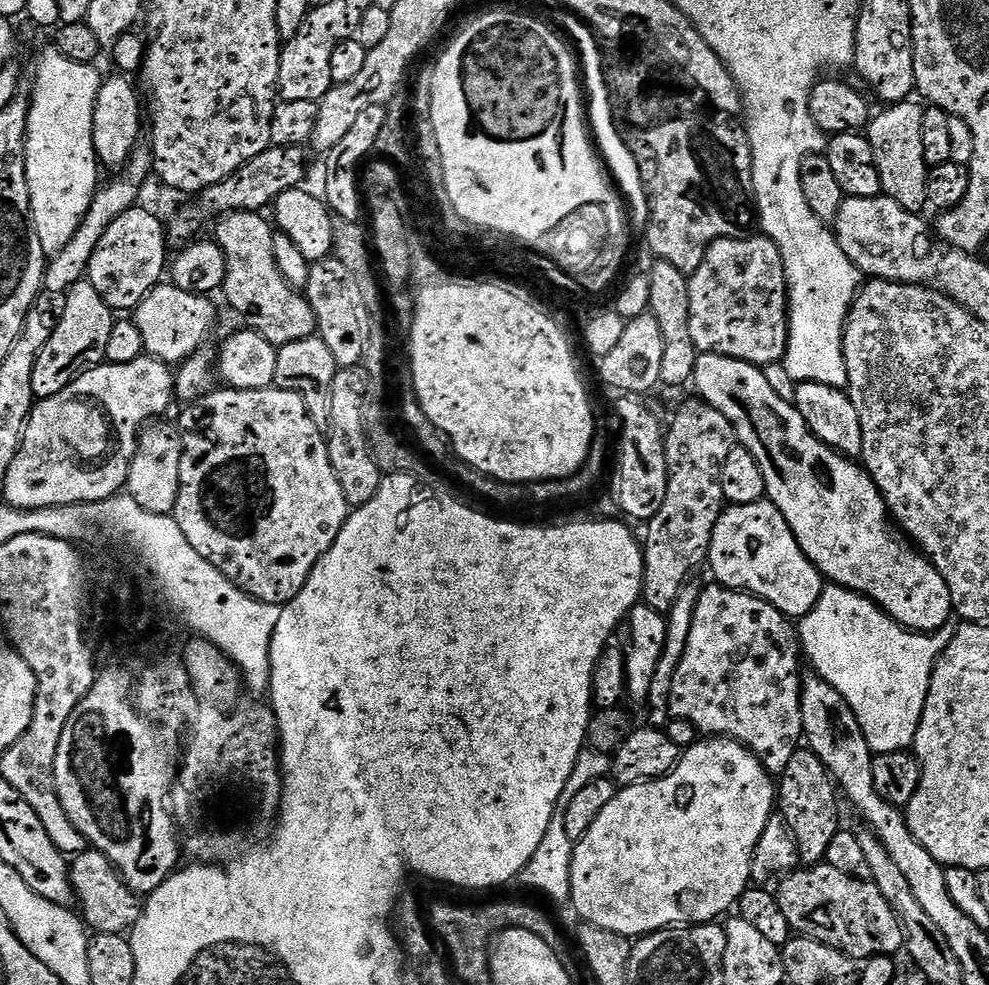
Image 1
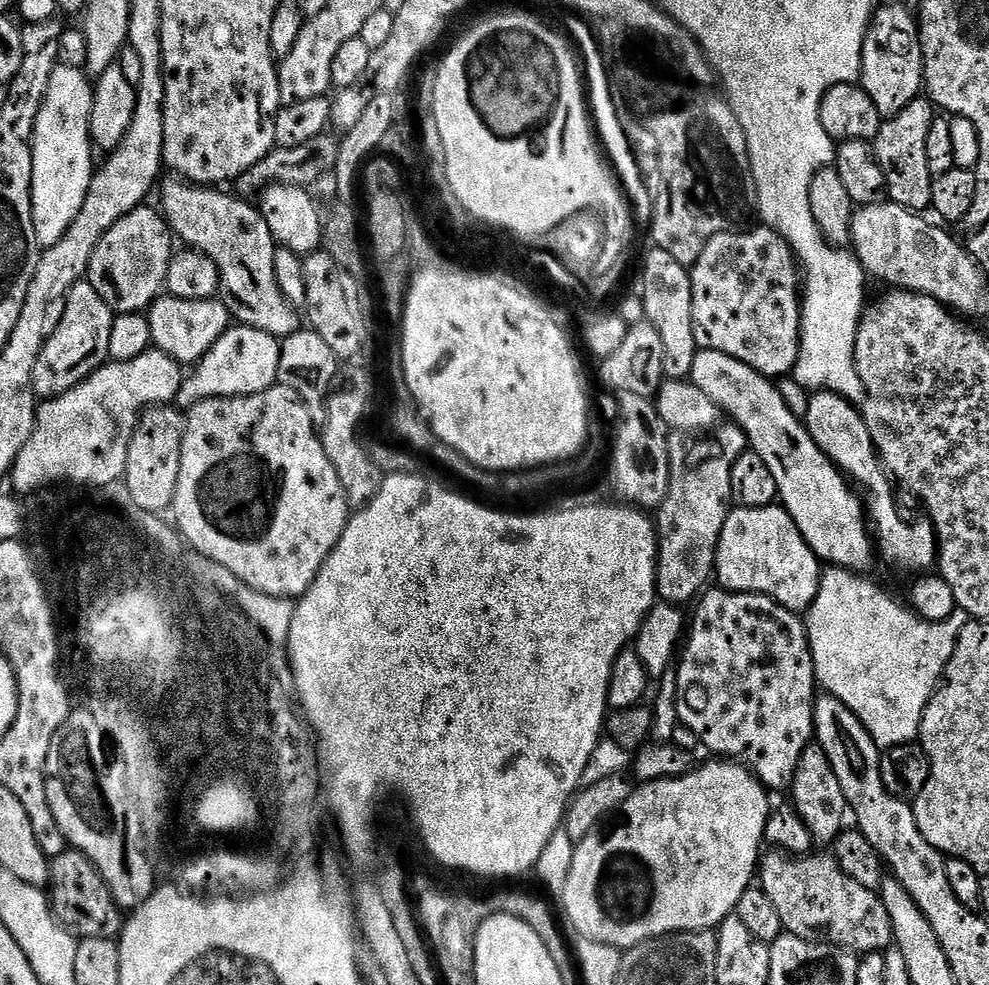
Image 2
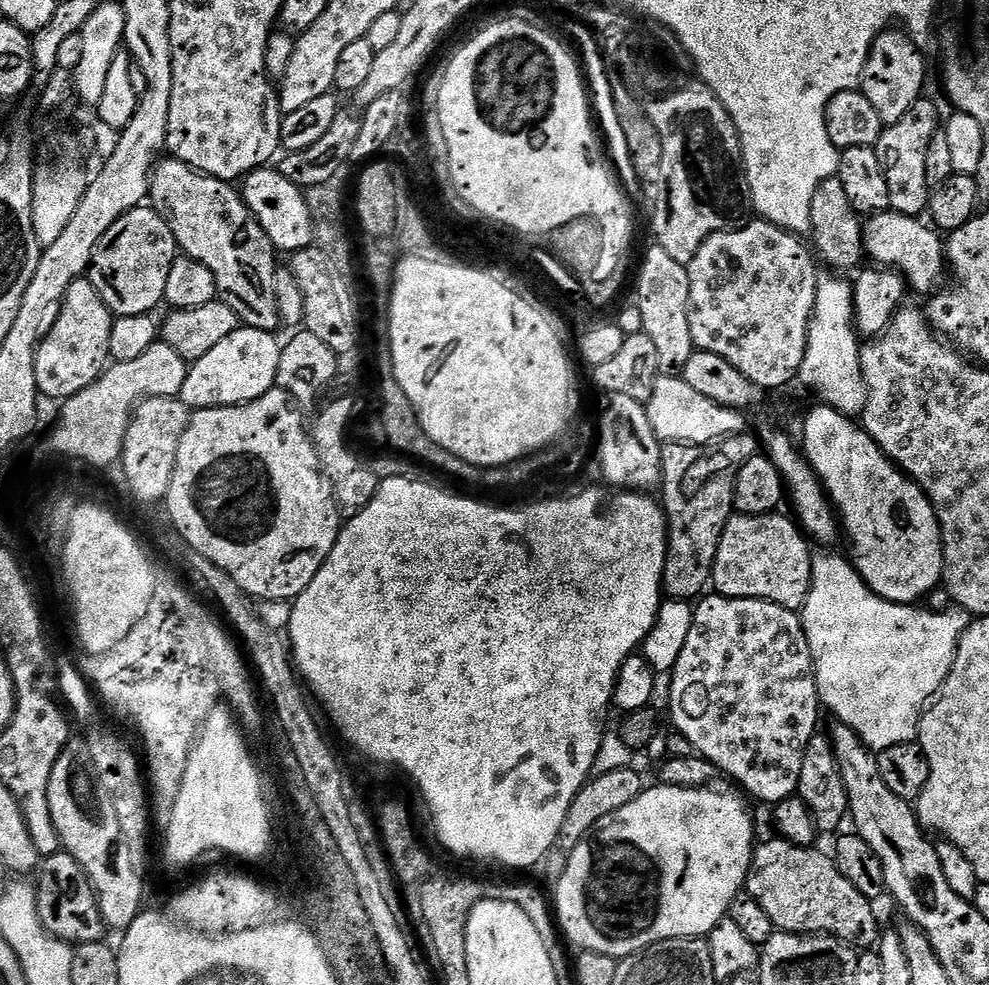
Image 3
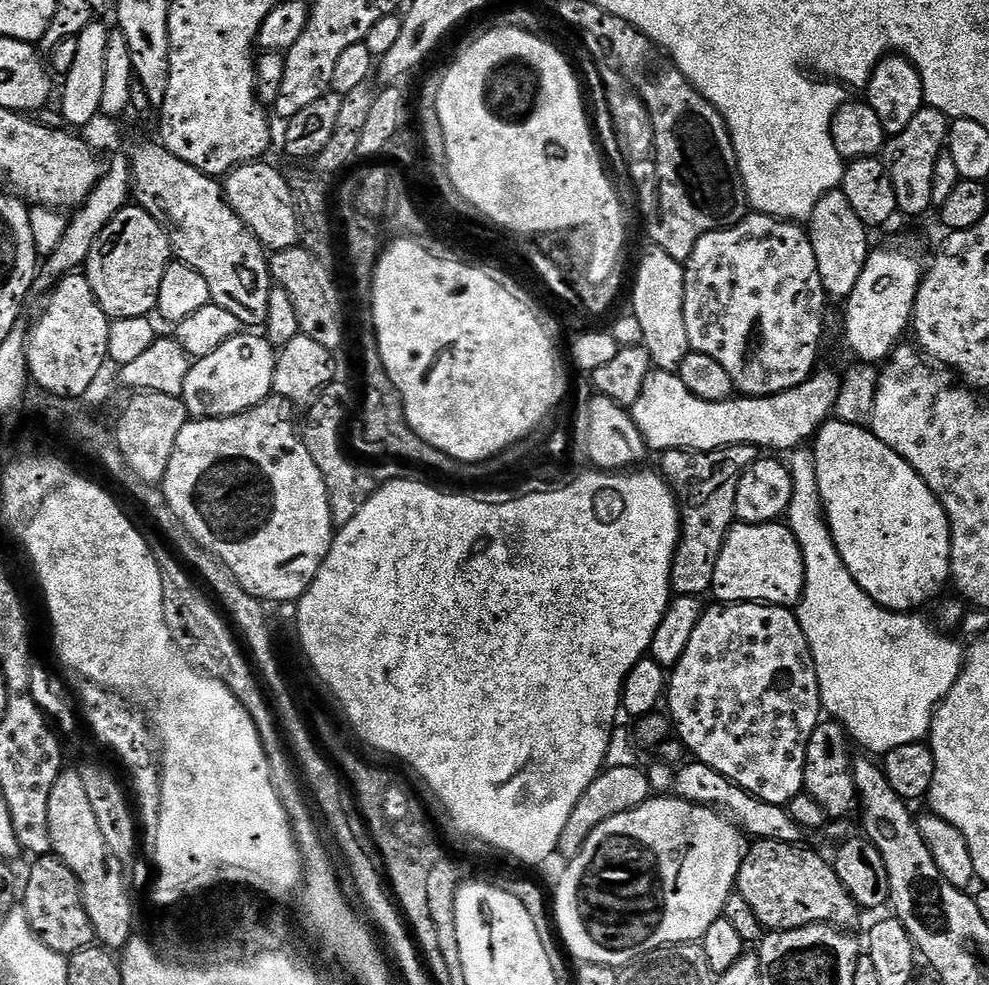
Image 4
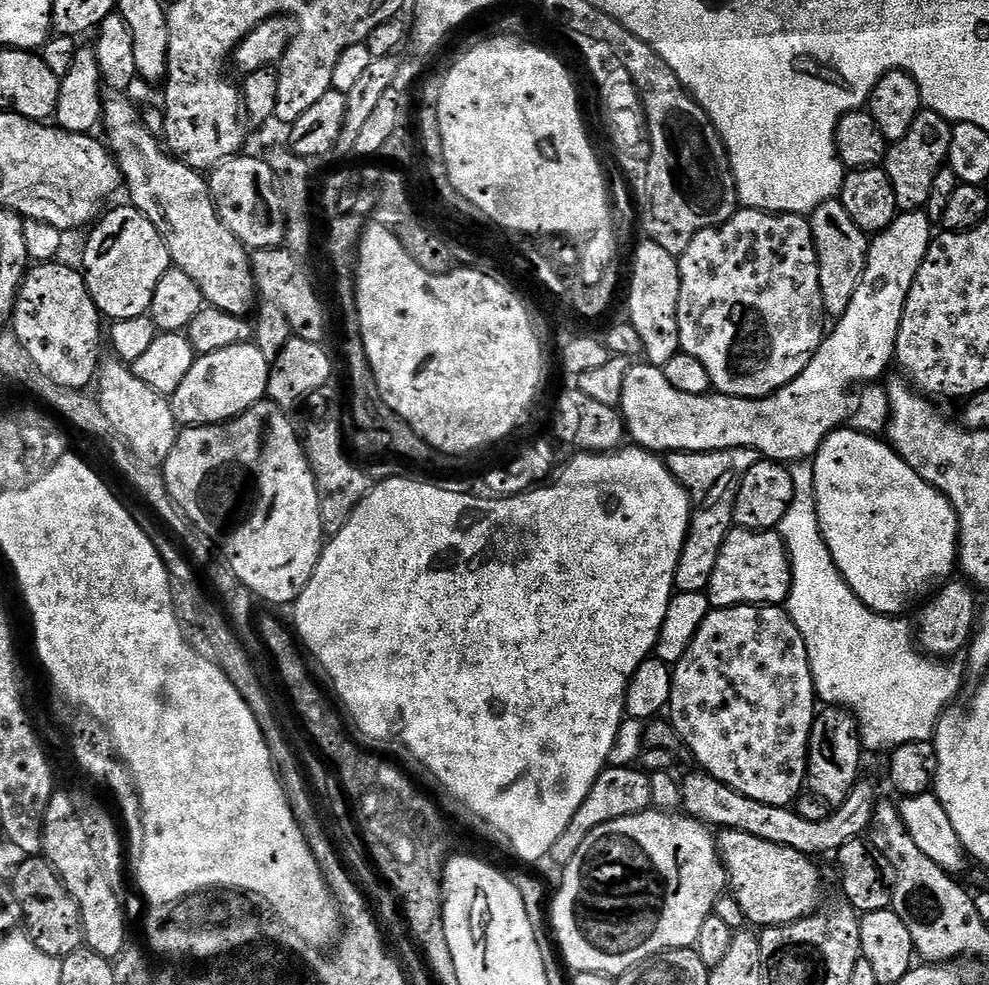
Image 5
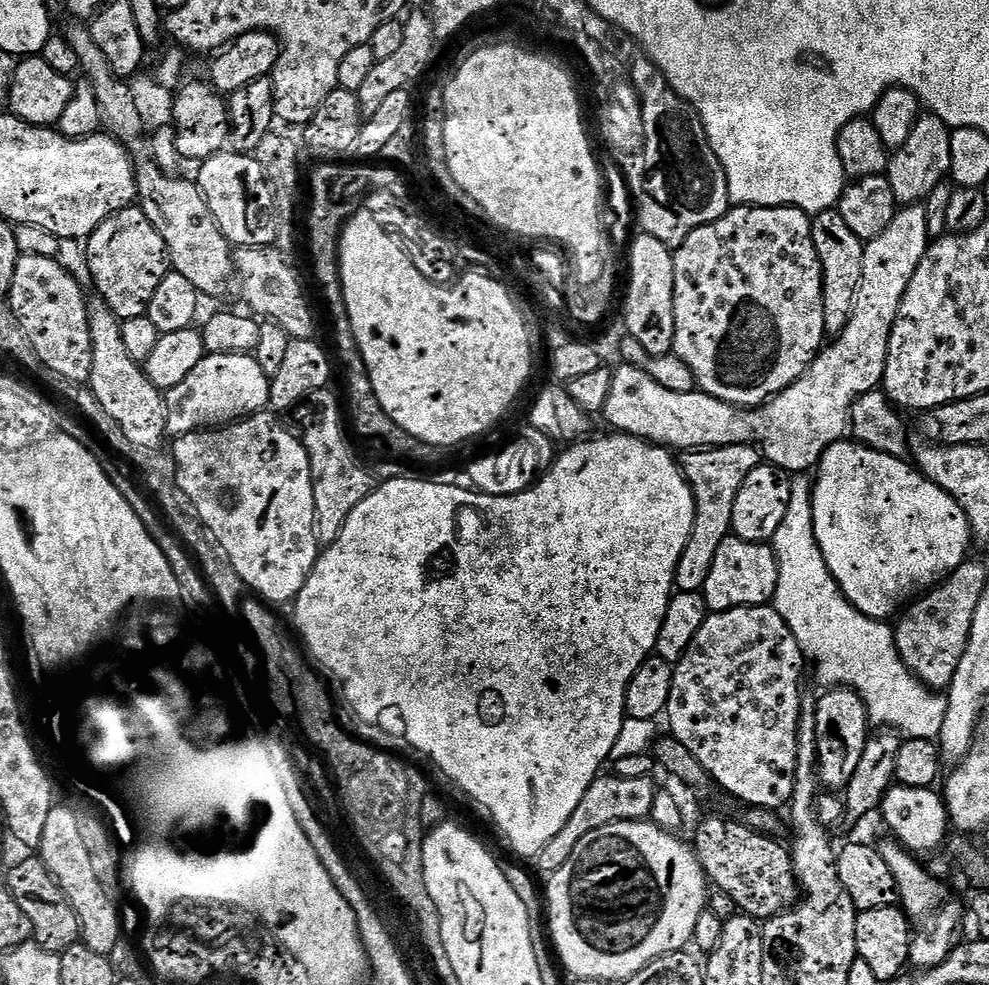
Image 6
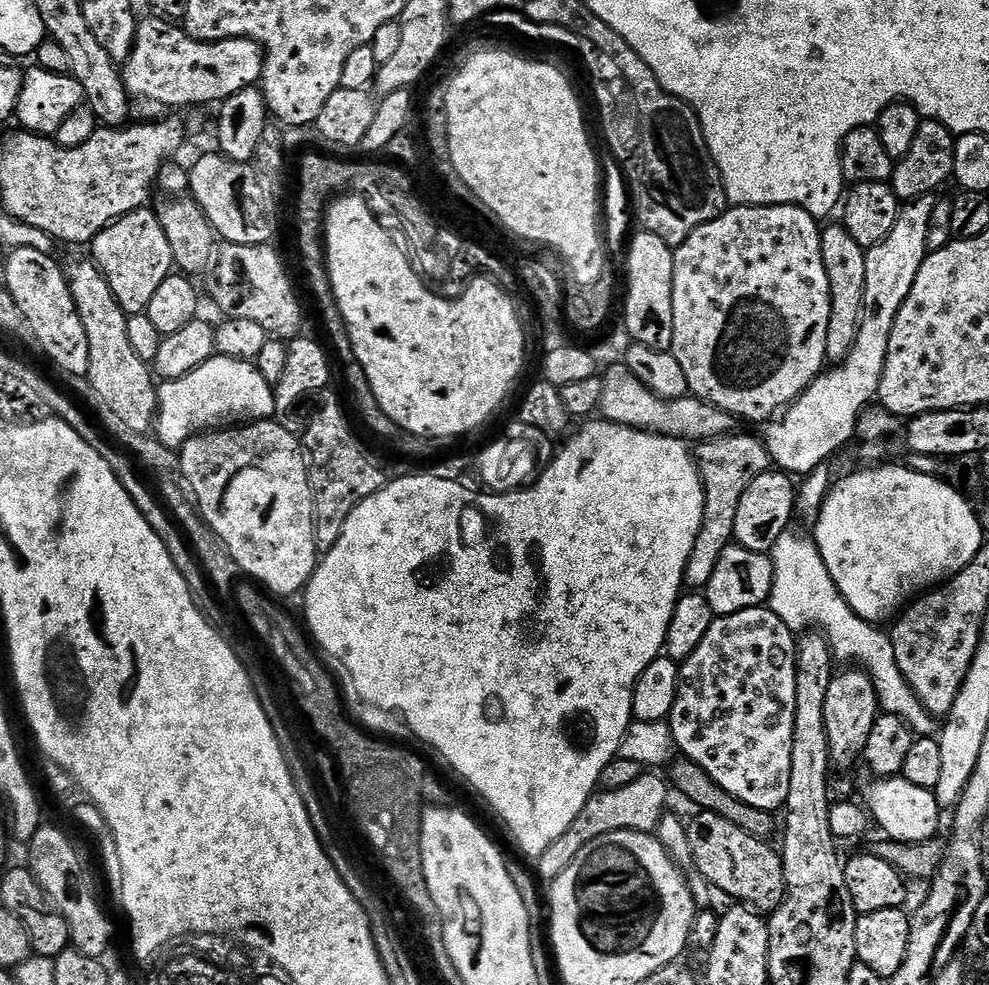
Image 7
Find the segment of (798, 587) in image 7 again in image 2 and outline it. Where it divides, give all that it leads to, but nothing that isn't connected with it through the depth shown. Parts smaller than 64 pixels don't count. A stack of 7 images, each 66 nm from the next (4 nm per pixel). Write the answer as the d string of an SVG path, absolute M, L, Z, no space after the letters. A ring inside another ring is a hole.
M825 567L818 594L806 613L806 627L819 687L827 695L846 702L862 726L866 726L870 738L874 738L882 750L887 750L913 743L919 737L926 706L943 681L944 672L956 649L958 634L969 624L970 617L957 610L942 622L923 620L911 607L904 605L903 608L890 593L883 592L868 578L846 568Z

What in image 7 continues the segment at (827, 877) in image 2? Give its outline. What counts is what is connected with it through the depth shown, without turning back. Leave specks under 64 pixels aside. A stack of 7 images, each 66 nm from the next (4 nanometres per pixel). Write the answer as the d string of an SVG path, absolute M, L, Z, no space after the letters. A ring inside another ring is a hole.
M697 811L693 820L687 821L690 834L690 850L694 850L696 872L704 875L711 887L725 892L733 901L747 906L761 914L771 914L784 901L786 895L786 878L784 877L784 858L779 851L771 848L767 840L759 840L742 830L734 822L727 821L714 812Z

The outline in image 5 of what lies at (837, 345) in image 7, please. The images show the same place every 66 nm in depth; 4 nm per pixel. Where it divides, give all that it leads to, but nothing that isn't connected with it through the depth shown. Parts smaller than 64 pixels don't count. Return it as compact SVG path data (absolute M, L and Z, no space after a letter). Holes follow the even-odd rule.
M839 198L822 202L822 206L815 208L810 214L810 223L820 263L824 310L829 317L838 318L846 314L846 306L850 306L850 298L854 298L854 290L858 290L858 282L866 266L870 240L855 224L854 218L850 218L846 206L842 206Z

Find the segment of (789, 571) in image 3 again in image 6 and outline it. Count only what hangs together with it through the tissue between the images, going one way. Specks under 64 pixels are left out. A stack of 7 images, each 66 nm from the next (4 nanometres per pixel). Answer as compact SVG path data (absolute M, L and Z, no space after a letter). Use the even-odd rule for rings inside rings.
M730 534L722 546L718 546L710 578L706 578L704 601L708 604L709 613L745 606L764 606L775 601L777 586L778 562L775 551L768 544L746 542Z

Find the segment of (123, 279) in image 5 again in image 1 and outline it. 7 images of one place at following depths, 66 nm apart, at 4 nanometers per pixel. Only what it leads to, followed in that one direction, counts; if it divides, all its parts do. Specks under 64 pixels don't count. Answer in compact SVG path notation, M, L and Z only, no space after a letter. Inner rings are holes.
M137 206L110 222L110 230L102 234L102 242L98 242L94 258L90 258L86 279L92 283L94 290L98 290L109 308L124 314L127 308L128 311L136 309L142 298L146 298L146 294L153 292L165 279L169 260L170 245L165 221L160 221L143 206Z

